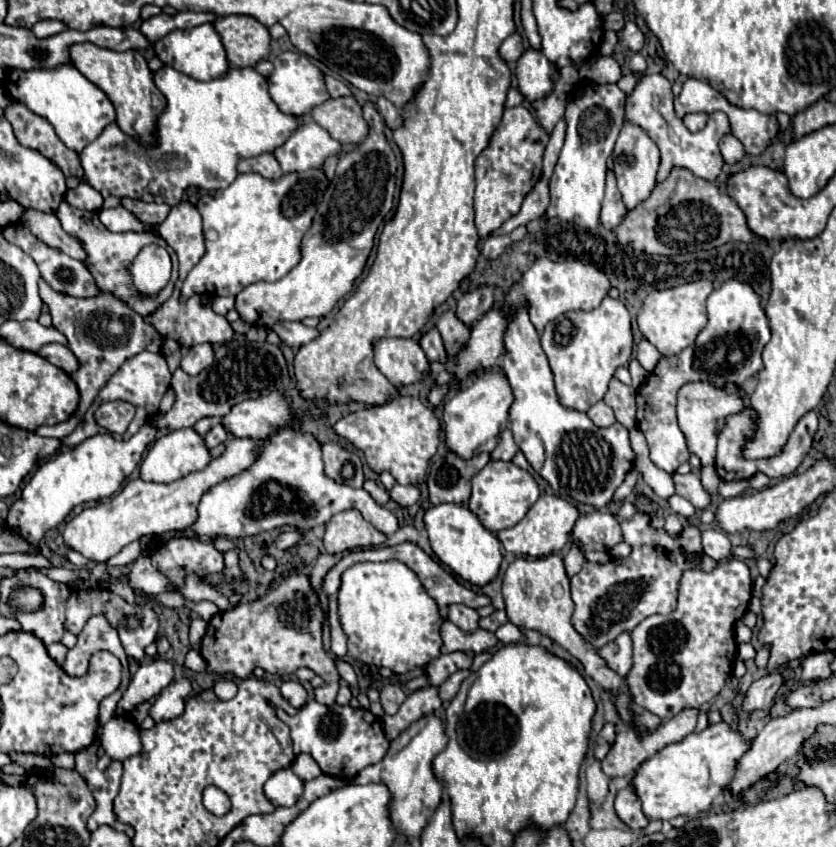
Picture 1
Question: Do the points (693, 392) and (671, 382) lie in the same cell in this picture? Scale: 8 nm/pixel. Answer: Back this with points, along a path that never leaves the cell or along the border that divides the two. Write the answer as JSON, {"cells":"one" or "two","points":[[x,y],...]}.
{"cells":"two","points":[[681,430],[677,420],[677,396],[679,390],[684,385],[687,385],[689,382],[704,382],[717,388],[724,388],[726,385],[732,384]]}

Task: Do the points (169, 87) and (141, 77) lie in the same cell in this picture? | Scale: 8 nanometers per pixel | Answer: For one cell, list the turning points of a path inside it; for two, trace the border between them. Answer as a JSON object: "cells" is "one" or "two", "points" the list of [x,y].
{"cells":"two","points":[[153,139],[157,115],[165,108],[165,98],[162,95],[162,93],[160,93],[158,87],[156,87],[156,83],[154,83],[153,73]]}

